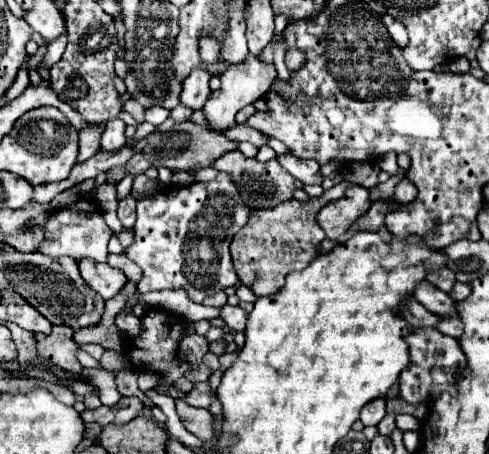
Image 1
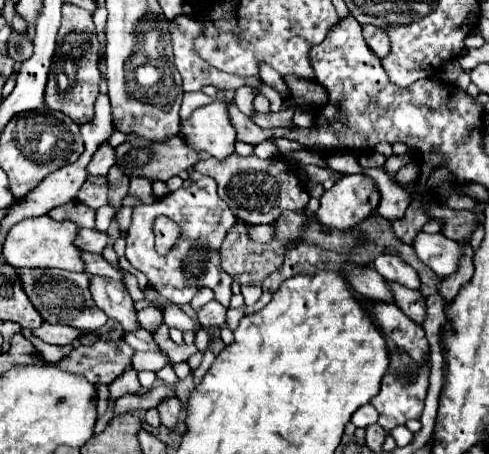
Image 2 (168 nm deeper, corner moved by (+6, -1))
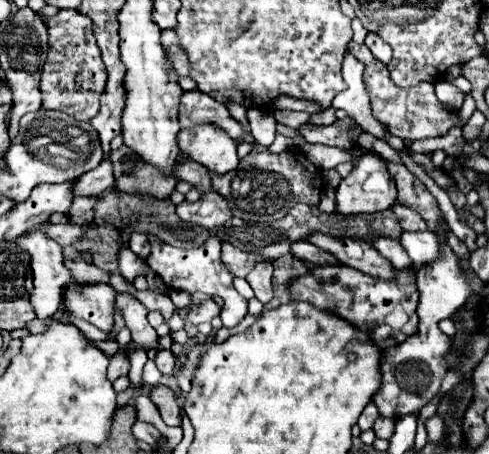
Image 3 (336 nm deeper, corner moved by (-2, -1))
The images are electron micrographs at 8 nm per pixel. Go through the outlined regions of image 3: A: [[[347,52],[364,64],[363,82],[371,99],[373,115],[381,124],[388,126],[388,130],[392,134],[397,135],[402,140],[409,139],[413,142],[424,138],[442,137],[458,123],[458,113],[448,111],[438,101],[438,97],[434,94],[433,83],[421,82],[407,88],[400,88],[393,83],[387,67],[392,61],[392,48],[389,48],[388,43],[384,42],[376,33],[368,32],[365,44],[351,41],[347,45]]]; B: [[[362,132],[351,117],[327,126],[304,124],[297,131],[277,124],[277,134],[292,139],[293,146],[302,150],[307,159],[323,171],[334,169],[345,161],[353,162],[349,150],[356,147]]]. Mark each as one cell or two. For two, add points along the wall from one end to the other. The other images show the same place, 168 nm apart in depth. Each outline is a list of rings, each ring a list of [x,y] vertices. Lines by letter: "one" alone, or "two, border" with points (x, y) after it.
A: two, border (365, 43), (371, 54), (386, 66)
B: two, border (297, 129), (310, 143), (326, 144), (348, 151)

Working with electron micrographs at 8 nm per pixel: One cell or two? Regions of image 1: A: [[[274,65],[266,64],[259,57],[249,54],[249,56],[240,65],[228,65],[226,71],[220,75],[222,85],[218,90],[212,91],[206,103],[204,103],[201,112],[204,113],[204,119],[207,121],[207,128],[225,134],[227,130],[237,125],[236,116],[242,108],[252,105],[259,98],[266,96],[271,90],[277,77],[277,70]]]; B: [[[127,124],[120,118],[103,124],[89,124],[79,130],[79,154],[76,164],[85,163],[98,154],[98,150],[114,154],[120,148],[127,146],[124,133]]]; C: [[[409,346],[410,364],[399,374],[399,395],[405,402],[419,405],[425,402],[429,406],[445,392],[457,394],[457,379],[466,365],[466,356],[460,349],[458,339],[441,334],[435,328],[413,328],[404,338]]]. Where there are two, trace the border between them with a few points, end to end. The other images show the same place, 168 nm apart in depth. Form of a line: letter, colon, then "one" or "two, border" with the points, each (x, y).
A: one
B: two, border (105, 123), (100, 136), (100, 149)
C: one

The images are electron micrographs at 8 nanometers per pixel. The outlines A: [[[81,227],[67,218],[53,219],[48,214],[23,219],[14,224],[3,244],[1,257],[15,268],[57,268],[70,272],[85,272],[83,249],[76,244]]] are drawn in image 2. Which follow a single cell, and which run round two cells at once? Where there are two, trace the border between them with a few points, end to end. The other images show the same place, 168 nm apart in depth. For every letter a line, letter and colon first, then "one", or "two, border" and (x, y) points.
A: one

